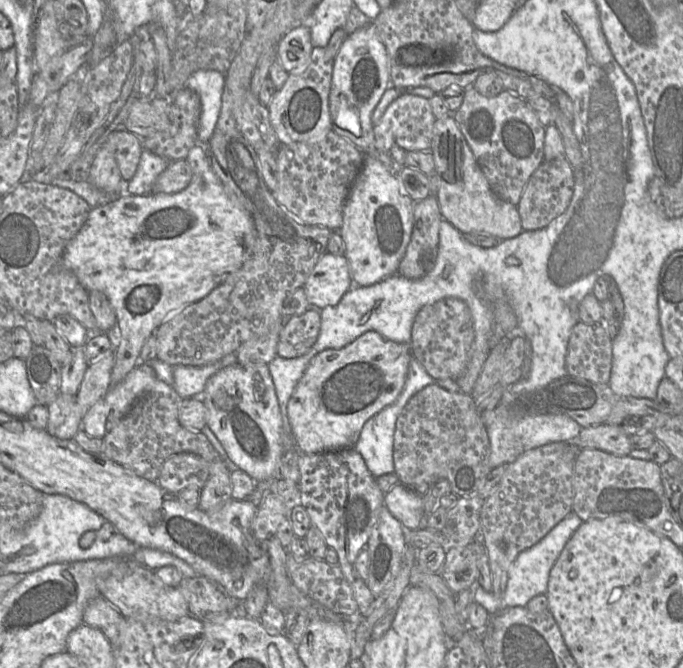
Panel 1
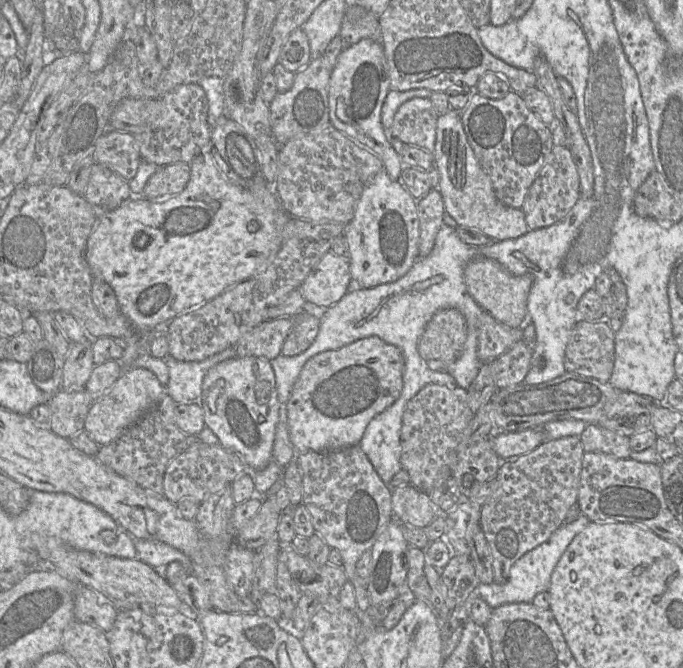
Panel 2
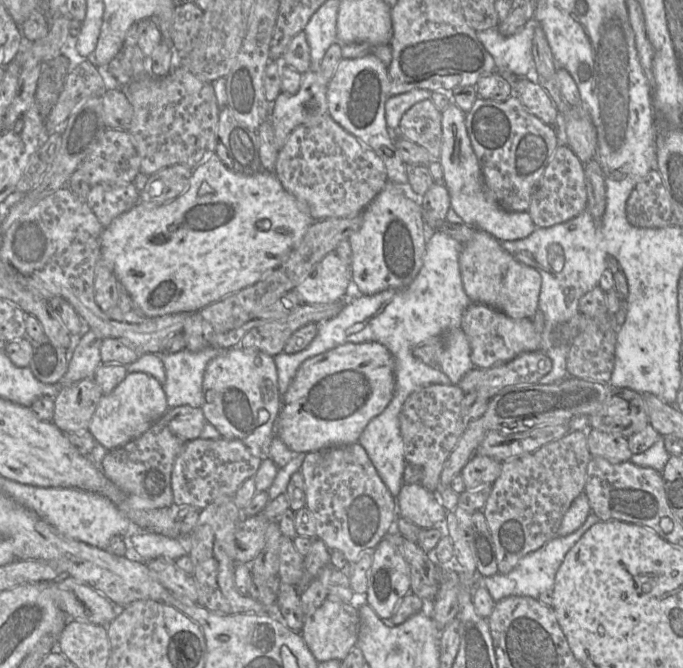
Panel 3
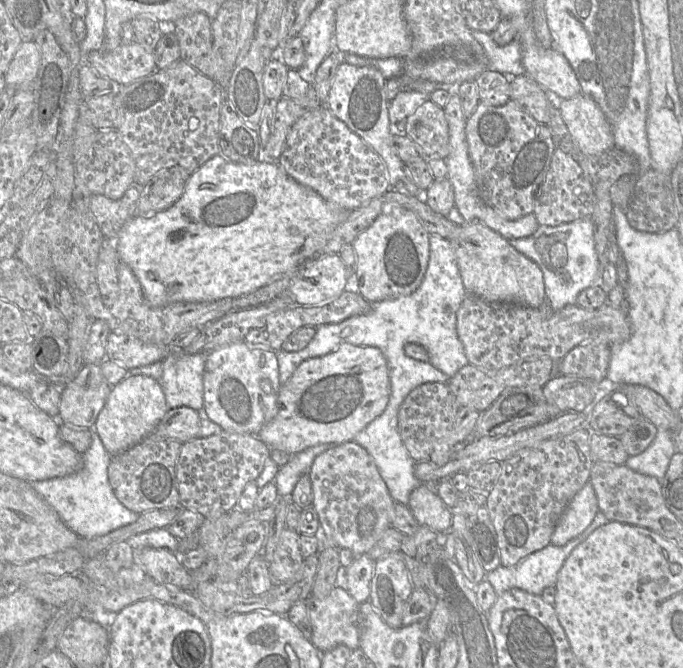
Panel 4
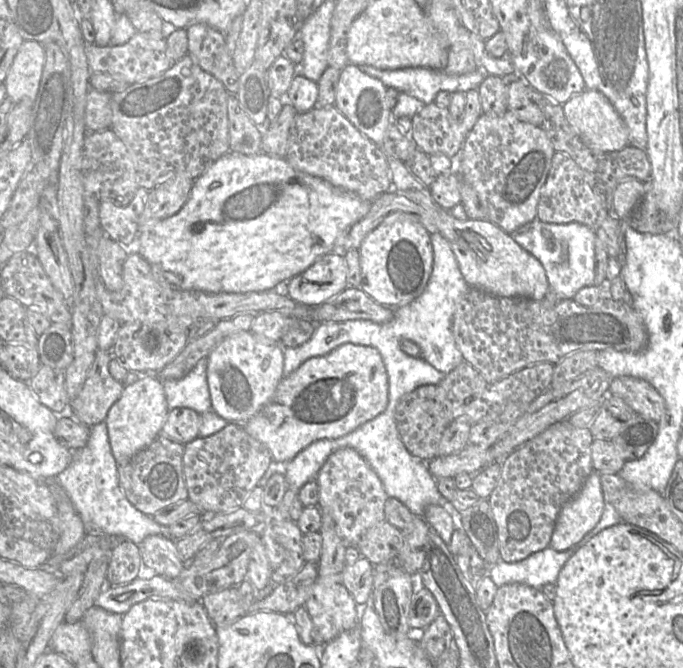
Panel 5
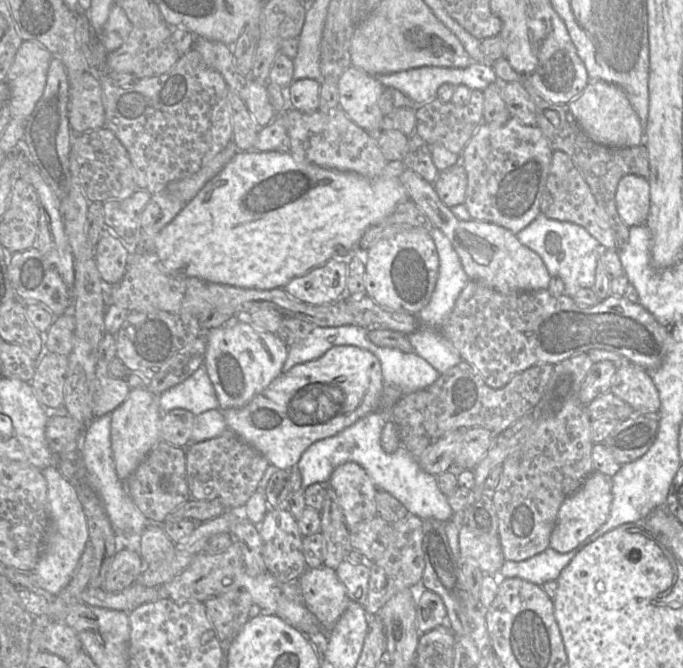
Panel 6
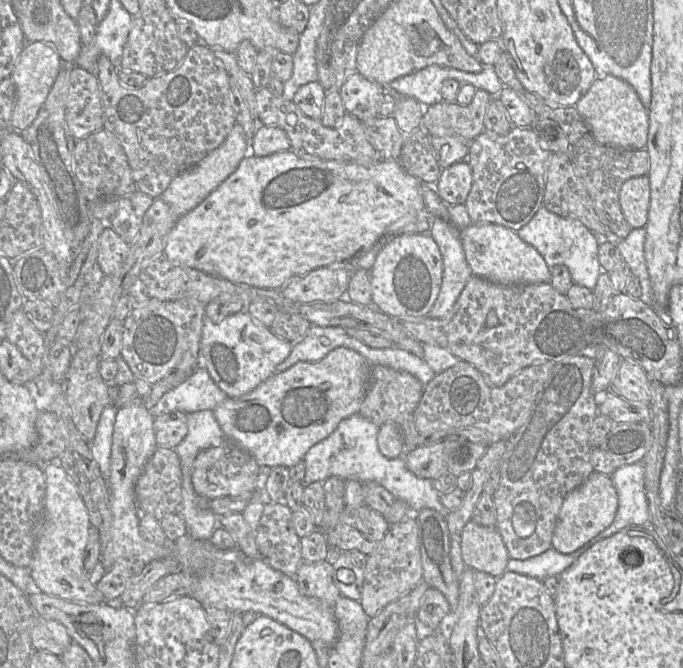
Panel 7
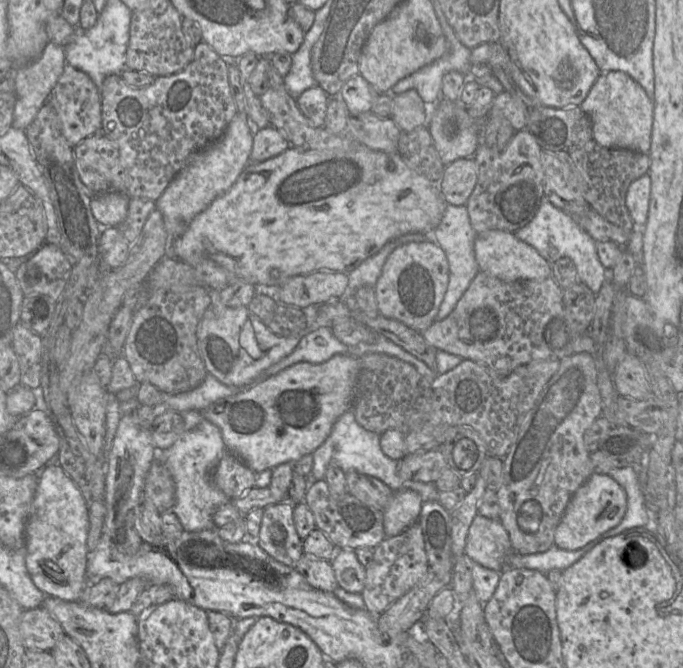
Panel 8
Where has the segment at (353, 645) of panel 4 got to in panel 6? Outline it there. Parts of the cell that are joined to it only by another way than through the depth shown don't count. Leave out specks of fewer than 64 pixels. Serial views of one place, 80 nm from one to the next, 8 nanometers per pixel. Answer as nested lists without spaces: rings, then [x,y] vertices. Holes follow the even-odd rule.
[[[324,565],[306,568],[298,578],[298,582],[307,609],[316,616],[325,631],[331,631],[351,601],[335,570]]]

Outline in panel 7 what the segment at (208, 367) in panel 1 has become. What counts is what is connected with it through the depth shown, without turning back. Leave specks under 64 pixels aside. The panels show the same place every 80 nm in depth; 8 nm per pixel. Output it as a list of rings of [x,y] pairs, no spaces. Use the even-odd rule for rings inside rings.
[[[199,367],[184,383],[165,393],[150,412],[157,418],[171,411],[188,414],[213,410],[227,398],[228,395],[217,386],[206,367]]]

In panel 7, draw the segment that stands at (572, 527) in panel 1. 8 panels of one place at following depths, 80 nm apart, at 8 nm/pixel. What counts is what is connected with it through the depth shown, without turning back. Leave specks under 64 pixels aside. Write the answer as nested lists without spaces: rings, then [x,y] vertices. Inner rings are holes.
[[[592,541],[588,542],[580,549],[569,554],[560,553],[553,547],[550,547],[545,552],[524,560],[510,558],[506,569],[507,571],[543,581],[550,576],[560,576],[592,545],[594,545]]]

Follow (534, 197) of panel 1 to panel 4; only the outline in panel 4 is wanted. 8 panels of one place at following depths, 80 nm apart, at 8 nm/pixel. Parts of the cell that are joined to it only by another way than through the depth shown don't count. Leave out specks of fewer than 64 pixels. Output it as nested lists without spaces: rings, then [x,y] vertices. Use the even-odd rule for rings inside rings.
[[[556,148],[534,200],[532,214],[538,224],[555,227],[577,219],[591,217],[595,202],[596,195],[593,186],[580,165],[570,155]]]

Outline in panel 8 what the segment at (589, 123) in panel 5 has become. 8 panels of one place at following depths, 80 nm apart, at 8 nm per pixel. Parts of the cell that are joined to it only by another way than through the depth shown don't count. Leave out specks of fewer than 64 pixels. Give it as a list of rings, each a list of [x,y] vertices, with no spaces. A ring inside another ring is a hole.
[[[621,71],[601,73],[579,106],[590,118],[597,144],[605,148],[627,149],[649,154],[654,102],[628,74]]]

